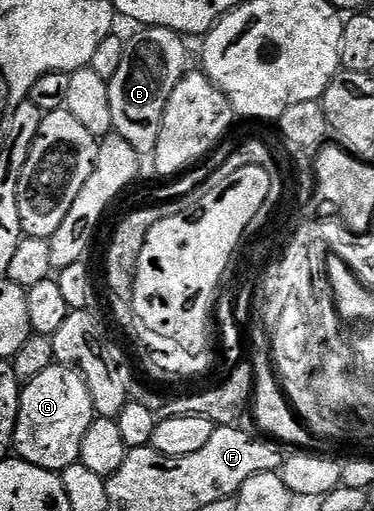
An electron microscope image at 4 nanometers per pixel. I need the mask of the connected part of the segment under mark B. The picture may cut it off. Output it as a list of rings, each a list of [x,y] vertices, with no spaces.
[[[145,27],[125,44],[123,61],[115,77],[109,80],[111,93],[111,121],[116,134],[131,145],[143,157],[152,156],[159,141],[159,129],[163,125],[163,113],[167,101],[179,85],[181,76],[186,74],[186,40],[170,27]]]

